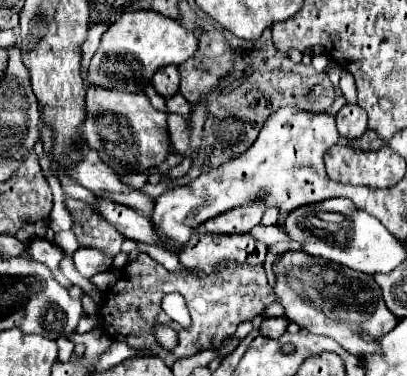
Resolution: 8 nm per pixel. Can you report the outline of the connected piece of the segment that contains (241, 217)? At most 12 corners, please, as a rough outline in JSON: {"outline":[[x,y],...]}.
{"outline":[[266,203],[236,207],[196,231],[248,233],[260,225]]}

